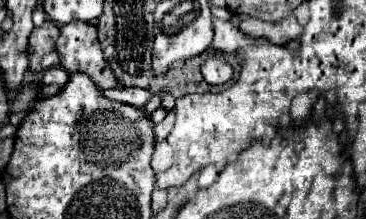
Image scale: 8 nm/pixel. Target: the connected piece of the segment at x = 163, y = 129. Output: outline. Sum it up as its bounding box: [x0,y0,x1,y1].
[155,112,175,144]

